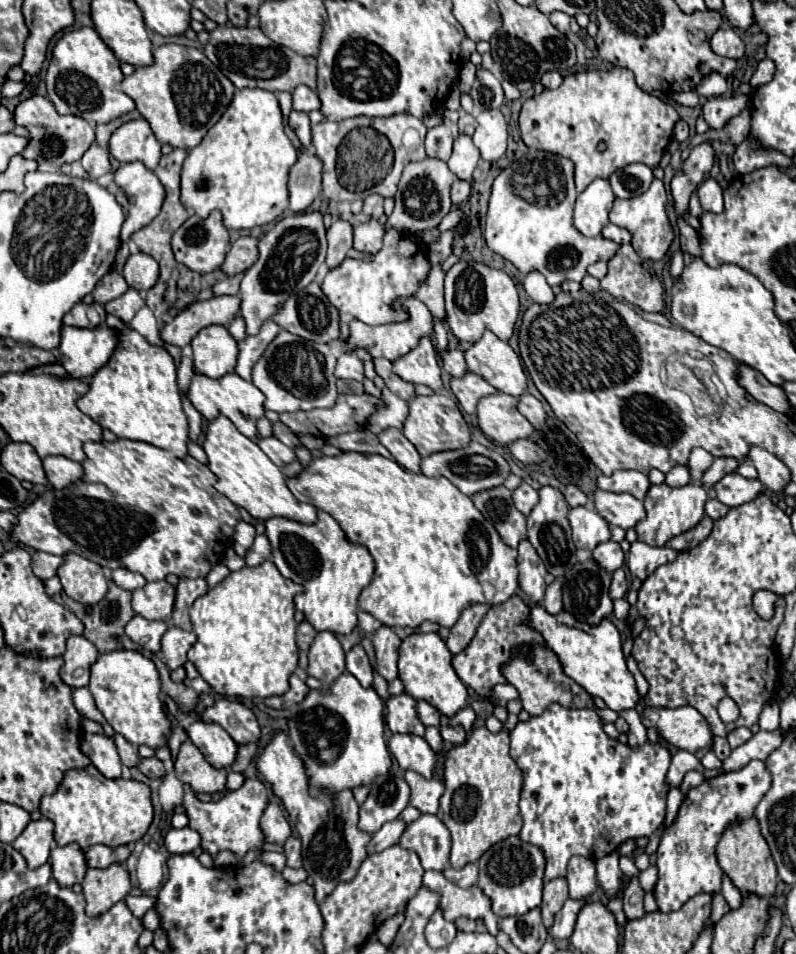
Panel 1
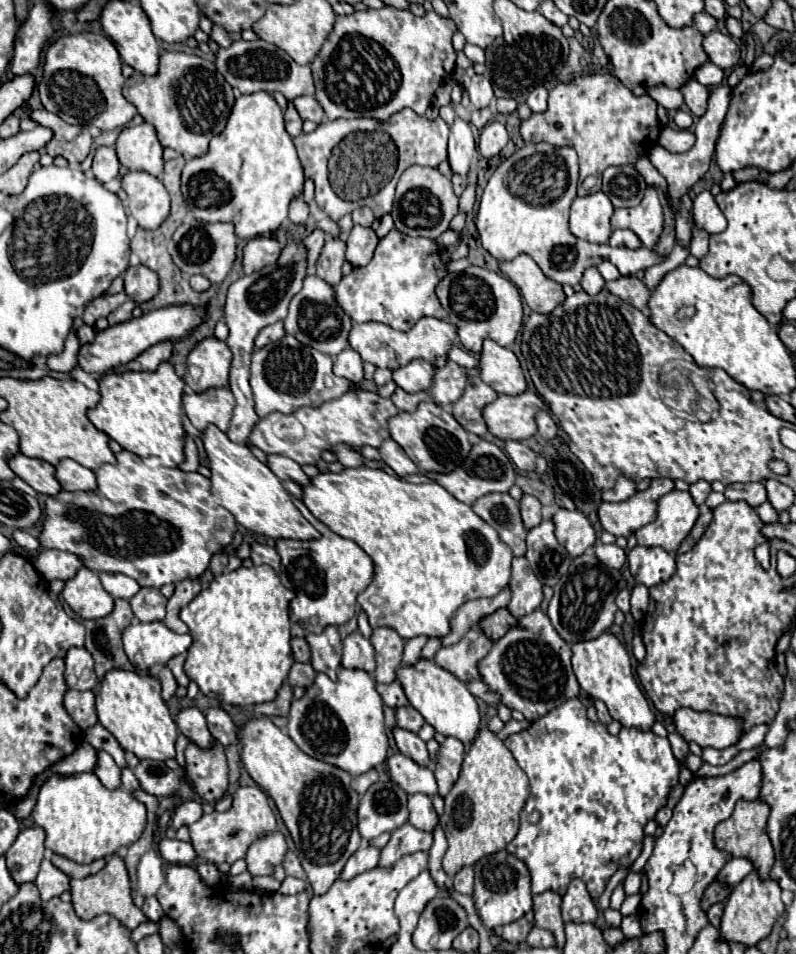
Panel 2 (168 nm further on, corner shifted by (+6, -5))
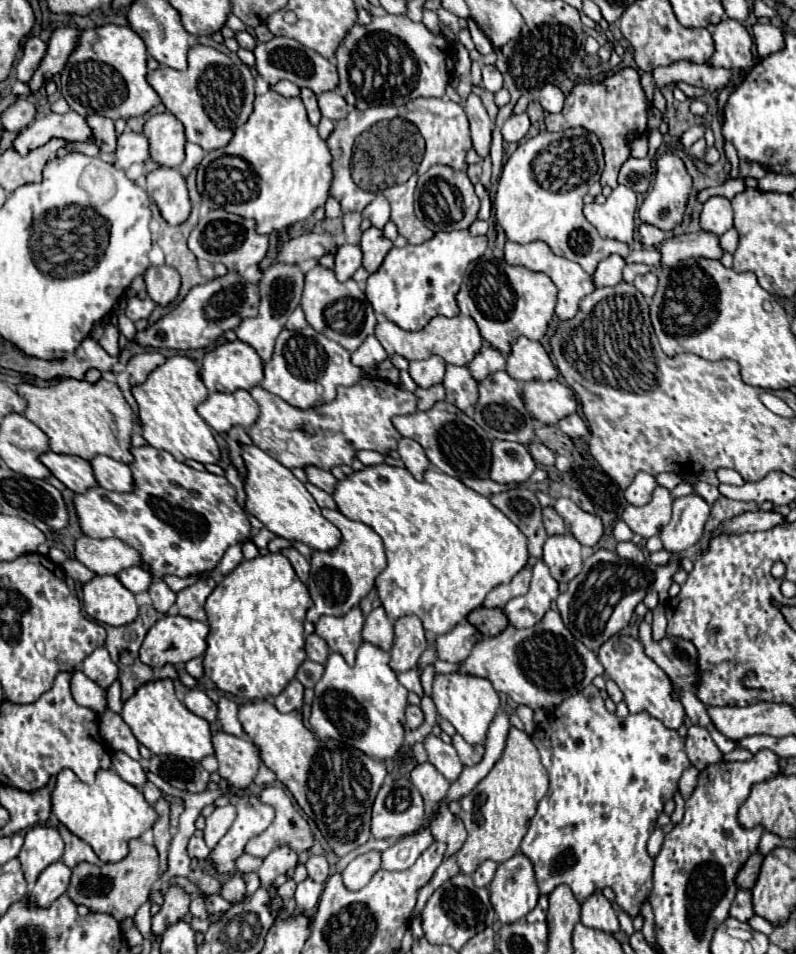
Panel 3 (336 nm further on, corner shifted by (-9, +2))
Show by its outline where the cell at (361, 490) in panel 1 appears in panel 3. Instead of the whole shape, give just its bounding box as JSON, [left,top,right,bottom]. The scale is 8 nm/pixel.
[333,464,527,634]

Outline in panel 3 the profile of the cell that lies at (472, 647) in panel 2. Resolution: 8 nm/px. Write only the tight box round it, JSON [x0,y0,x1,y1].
[435,622,483,664]

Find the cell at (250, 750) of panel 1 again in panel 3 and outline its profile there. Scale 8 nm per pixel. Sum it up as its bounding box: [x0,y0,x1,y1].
[255,766,275,786]

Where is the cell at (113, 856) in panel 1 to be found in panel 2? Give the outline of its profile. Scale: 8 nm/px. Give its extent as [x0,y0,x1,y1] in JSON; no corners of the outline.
[52,855,106,879]

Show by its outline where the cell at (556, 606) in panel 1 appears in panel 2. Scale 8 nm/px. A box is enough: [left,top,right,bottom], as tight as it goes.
[478,609,580,721]

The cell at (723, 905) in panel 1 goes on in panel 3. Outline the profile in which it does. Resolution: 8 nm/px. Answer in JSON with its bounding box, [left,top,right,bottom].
[729,890,753,922]

